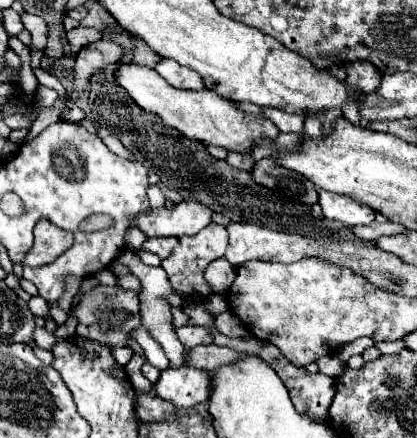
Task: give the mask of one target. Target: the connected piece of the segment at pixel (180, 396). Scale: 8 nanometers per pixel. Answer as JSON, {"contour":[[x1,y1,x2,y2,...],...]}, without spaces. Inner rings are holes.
{"contour":[[182,365,178,369,174,367,164,369,154,389,156,393,160,393,160,397,172,401,176,407,190,409,210,399,212,385,214,379,210,371]]}

